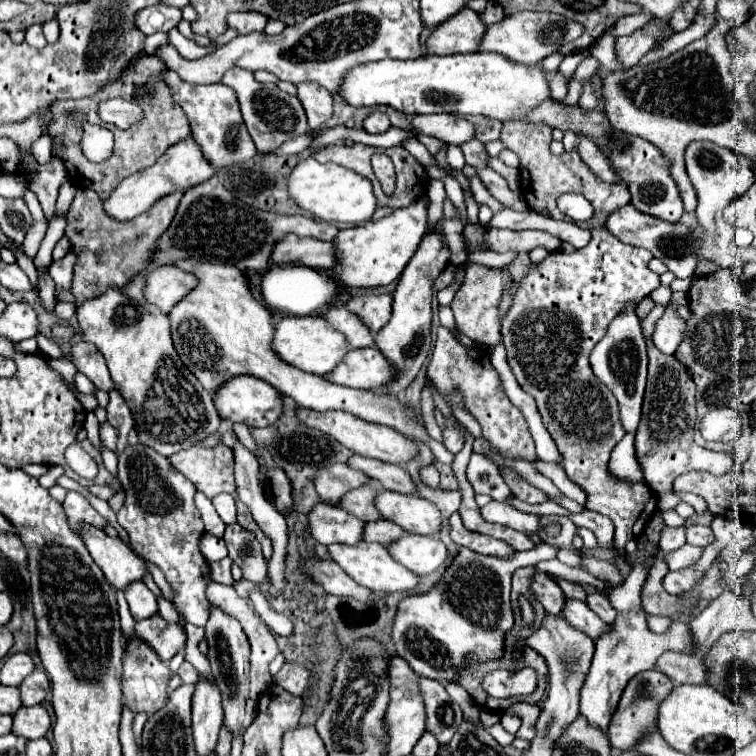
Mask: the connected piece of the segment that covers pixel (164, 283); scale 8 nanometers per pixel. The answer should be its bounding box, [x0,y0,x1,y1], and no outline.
[144,266,198,312]

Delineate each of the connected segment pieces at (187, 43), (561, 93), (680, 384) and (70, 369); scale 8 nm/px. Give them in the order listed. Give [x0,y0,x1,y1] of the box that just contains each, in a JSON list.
[[168,28,217,60],[550,74,568,102],[636,340,734,494],[50,358,78,396]]

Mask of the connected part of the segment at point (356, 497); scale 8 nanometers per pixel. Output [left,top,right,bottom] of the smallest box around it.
[338,484,382,522]

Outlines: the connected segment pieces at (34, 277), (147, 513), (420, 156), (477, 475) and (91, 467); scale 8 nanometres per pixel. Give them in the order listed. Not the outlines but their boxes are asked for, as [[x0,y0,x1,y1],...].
[[14,247,38,291],[118,444,212,626],[402,138,438,166],[466,454,512,502],[66,427,98,480]]

